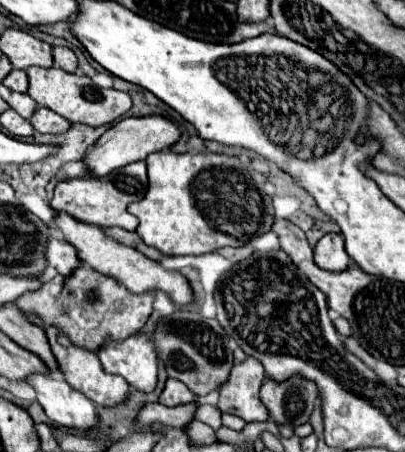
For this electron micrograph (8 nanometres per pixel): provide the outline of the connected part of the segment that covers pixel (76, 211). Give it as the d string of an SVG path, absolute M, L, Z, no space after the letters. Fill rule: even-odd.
M135 161L129 163L125 167L115 169L113 173L109 173L107 177L89 177L85 173L81 173L75 179L69 181L61 181L55 187L55 195L51 199L51 207L59 213L69 213L71 217L75 217L77 221L83 223L91 223L91 225L99 225L99 227L123 227L127 231L135 231L137 229L137 217L133 217L127 211L127 205L133 201L141 201L147 193L147 167L145 161Z

